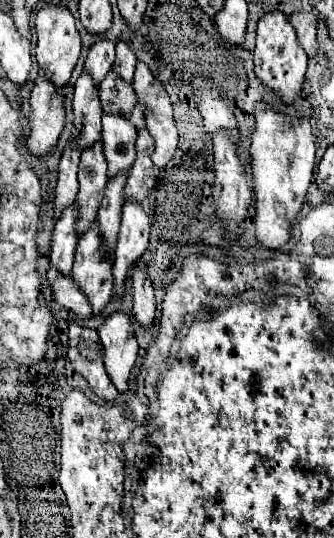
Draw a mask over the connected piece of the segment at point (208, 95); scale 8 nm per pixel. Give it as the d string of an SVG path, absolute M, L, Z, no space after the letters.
M205 89L199 95L197 109L205 121L207 133L213 133L215 129L221 129L221 127L237 129L237 121L235 121L235 115L233 115L229 103L225 99L217 97L211 89Z

